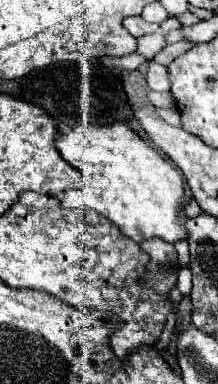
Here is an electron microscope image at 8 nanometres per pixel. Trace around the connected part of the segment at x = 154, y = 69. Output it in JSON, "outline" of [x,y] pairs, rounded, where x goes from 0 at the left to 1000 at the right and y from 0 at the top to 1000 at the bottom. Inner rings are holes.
{"outline":[[[683,159],[674,221],[702,237],[780,237],[784,211],[775,211],[775,185],[766,185],[766,174],[757,174],[757,169],[729,169],[720,159]]]}

